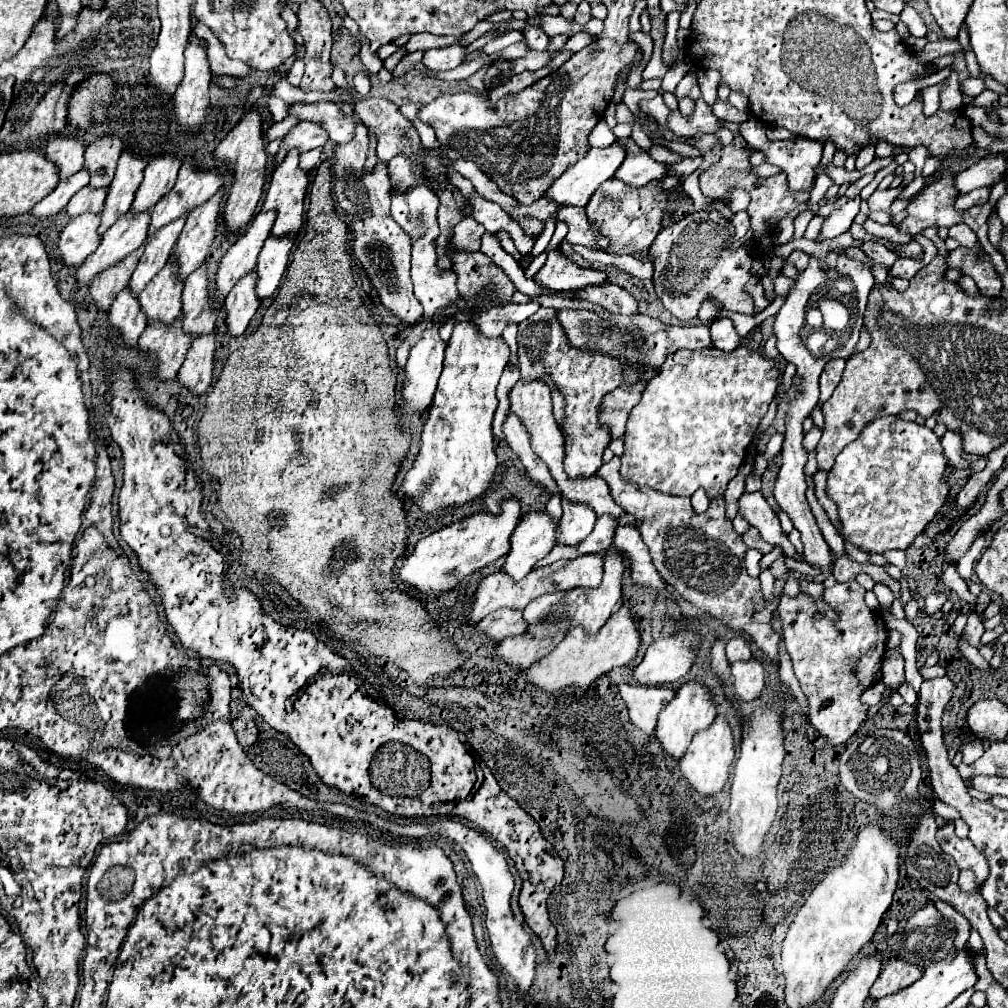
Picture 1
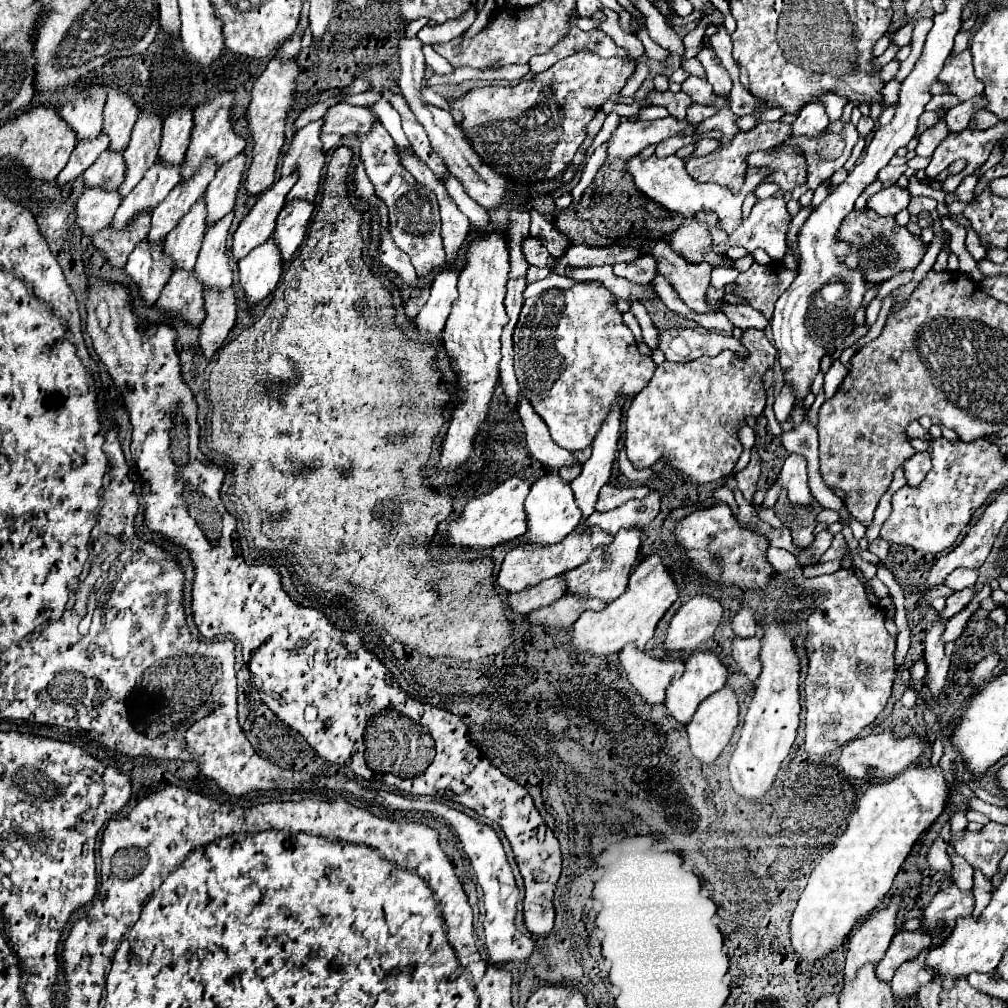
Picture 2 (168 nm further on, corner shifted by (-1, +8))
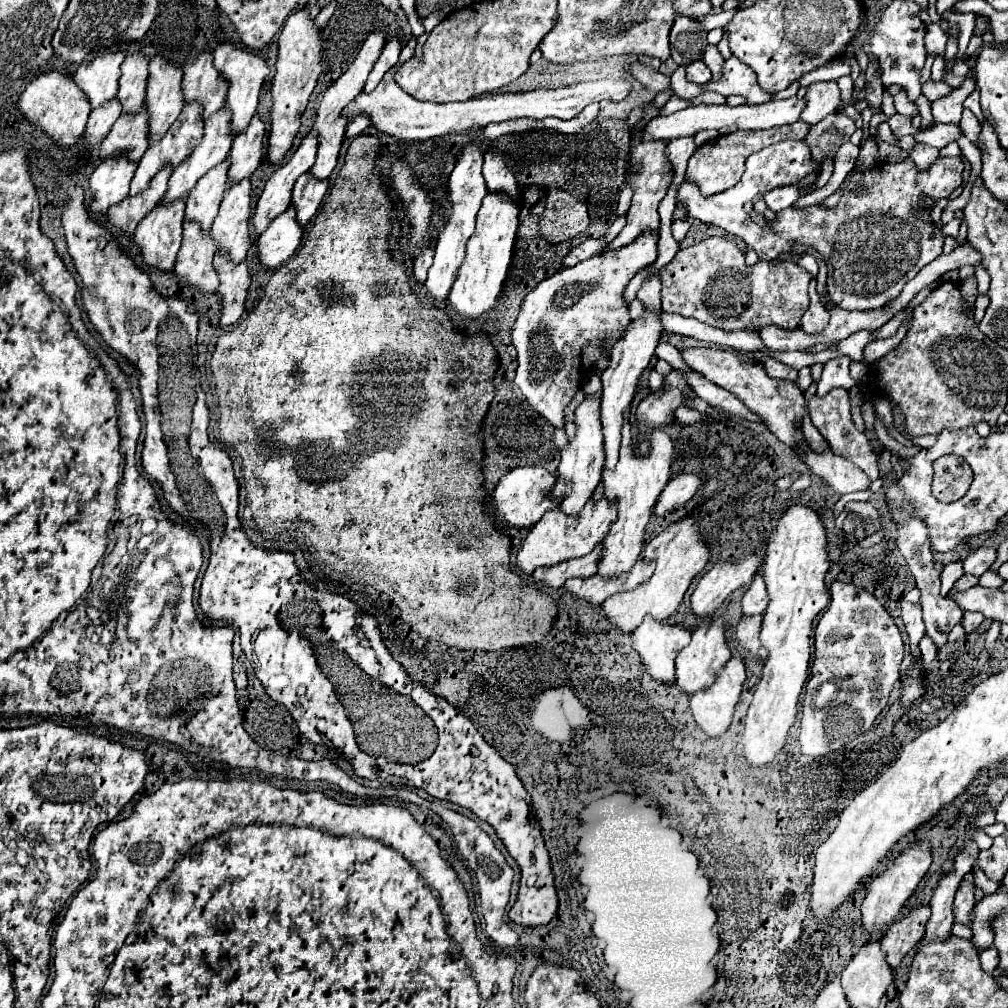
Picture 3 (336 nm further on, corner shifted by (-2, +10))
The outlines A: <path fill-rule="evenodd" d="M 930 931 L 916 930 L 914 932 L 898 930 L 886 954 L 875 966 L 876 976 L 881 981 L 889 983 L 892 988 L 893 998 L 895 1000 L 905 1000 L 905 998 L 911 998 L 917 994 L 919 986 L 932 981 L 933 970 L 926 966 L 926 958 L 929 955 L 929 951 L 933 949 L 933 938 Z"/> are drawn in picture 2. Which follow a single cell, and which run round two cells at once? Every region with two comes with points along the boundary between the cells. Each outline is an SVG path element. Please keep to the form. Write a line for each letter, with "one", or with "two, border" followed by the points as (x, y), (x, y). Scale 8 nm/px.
A: two, border (931, 946), (905, 961), (895, 971), (889, 981), (890, 983)

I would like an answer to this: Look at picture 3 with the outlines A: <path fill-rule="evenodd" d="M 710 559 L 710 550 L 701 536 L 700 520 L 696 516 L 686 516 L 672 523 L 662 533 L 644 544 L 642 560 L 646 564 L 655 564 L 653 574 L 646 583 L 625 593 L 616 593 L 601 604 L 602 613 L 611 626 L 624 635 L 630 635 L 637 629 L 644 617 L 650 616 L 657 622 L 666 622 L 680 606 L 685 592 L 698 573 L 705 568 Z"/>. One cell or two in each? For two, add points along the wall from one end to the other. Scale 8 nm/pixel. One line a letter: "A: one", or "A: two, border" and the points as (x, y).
A: one

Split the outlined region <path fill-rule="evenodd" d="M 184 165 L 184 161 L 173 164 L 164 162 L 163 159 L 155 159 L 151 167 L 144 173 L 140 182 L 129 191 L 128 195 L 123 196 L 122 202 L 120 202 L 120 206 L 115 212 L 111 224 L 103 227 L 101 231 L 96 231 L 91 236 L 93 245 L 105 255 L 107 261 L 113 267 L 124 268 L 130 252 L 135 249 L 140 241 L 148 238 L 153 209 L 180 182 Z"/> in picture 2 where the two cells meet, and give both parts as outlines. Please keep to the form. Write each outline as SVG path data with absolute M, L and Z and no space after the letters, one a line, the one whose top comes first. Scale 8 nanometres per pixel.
M155 159L140 182L128 195L123 196L111 225L115 228L124 228L139 215L139 212L157 207L168 196L169 191L180 182L184 165L184 161L173 164L164 162L163 159Z
M149 208L139 212L139 215L136 215L124 228L115 228L111 224L107 227L103 227L101 231L96 231L96 233L91 236L93 245L105 255L107 261L113 265L113 267L124 268L128 256L130 256L130 252L135 249L140 241L148 238L148 232L150 232L151 228L152 212L153 209Z

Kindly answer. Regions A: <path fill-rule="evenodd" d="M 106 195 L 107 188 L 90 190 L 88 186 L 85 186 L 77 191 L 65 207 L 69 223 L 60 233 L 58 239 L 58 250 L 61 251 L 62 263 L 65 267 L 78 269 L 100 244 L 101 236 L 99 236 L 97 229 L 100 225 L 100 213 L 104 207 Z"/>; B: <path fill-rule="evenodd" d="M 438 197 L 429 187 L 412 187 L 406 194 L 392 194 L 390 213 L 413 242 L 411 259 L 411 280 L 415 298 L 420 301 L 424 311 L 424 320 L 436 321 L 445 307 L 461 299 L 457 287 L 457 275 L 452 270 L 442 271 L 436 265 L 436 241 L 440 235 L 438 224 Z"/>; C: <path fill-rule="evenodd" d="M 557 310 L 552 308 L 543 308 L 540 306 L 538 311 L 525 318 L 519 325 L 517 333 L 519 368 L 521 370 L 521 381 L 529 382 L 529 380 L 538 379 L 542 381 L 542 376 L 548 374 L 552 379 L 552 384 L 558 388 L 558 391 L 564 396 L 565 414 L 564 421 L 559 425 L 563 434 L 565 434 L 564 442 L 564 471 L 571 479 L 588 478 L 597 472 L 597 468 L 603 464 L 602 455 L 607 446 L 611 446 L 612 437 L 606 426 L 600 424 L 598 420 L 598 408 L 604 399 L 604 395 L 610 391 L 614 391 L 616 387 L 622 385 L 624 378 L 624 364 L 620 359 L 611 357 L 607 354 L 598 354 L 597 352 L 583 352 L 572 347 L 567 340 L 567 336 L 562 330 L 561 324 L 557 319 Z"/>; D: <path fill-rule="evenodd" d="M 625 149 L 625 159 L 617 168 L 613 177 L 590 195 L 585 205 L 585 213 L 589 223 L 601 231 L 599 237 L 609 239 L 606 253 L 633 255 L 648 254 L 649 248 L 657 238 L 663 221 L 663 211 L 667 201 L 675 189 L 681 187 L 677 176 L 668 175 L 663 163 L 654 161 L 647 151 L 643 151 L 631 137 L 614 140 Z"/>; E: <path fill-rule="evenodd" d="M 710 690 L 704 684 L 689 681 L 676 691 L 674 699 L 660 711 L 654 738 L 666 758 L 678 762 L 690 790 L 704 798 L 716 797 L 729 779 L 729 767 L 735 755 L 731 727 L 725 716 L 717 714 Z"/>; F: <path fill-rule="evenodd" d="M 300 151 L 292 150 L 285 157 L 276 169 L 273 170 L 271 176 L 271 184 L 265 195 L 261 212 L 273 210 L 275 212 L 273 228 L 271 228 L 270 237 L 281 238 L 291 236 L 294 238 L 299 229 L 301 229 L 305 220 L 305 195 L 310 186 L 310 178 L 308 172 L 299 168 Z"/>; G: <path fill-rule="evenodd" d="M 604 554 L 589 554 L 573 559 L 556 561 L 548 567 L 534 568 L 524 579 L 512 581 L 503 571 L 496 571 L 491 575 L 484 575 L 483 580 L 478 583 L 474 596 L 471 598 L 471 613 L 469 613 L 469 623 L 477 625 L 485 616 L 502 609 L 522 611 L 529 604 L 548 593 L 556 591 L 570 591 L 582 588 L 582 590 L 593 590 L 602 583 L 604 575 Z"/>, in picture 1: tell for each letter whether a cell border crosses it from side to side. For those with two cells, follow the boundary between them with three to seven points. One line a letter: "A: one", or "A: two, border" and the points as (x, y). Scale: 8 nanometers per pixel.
A: two, border (99, 214), (78, 214), (69, 220)
B: one
C: one
D: two, border (614, 176), (633, 186), (642, 186), (650, 180), (658, 180), (666, 189), (672, 191)
E: two, border (718, 714), (707, 728), (700, 730), (694, 735), (692, 741), (677, 761)
F: one
G: one

